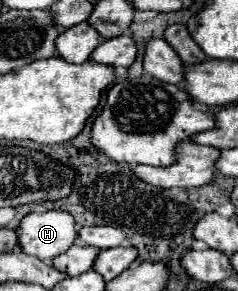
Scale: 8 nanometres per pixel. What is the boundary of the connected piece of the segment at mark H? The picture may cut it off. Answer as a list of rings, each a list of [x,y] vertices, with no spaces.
[[[61,210],[29,212],[19,224],[17,238],[21,252],[47,262],[73,246],[77,228],[73,216]]]

